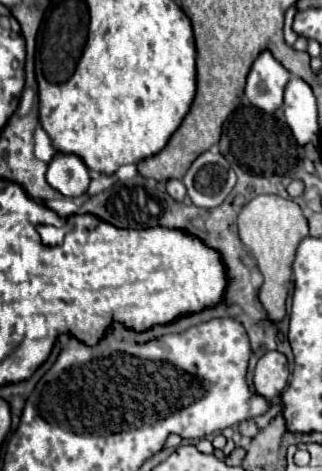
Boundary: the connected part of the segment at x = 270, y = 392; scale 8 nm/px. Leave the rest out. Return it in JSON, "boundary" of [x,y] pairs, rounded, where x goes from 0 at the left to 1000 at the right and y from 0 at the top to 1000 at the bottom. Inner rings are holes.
{"boundary":[[[829,747],[792,781],[786,798],[786,820],[798,837],[817,845],[848,845],[866,841],[898,807],[891,790],[891,760],[873,747]]]}

